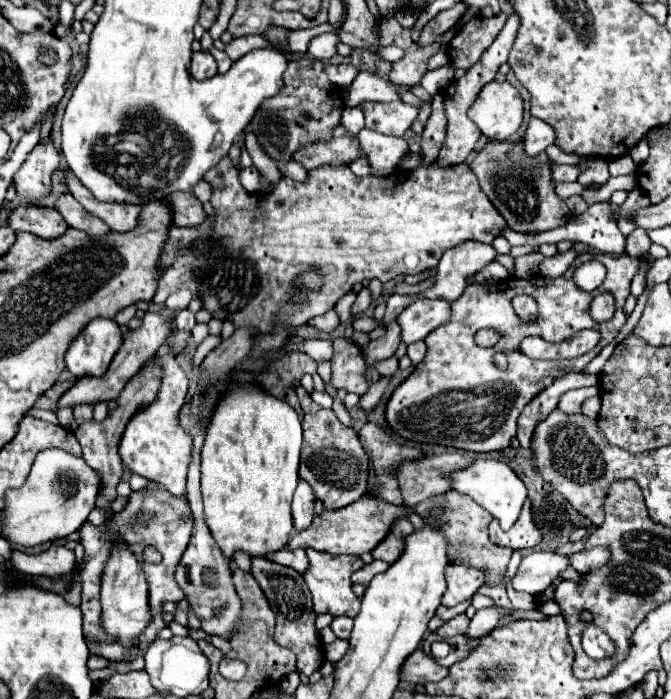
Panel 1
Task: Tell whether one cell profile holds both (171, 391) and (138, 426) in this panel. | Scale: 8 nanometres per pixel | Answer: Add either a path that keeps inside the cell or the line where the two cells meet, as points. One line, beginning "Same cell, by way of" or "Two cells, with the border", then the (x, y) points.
Same cell, by way of (154, 414)

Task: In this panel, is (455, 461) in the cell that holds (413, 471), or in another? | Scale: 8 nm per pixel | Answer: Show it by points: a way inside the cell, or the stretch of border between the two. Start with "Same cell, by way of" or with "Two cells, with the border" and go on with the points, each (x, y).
Same cell, by way of (434, 461)

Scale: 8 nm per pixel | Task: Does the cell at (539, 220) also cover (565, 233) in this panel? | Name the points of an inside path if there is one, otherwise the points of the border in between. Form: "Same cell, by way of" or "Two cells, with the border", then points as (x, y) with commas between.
Two cells, with the border (508, 228), (523, 235), (535, 235), (535, 233), (542, 233), (546, 230), (565, 226), (572, 216)

